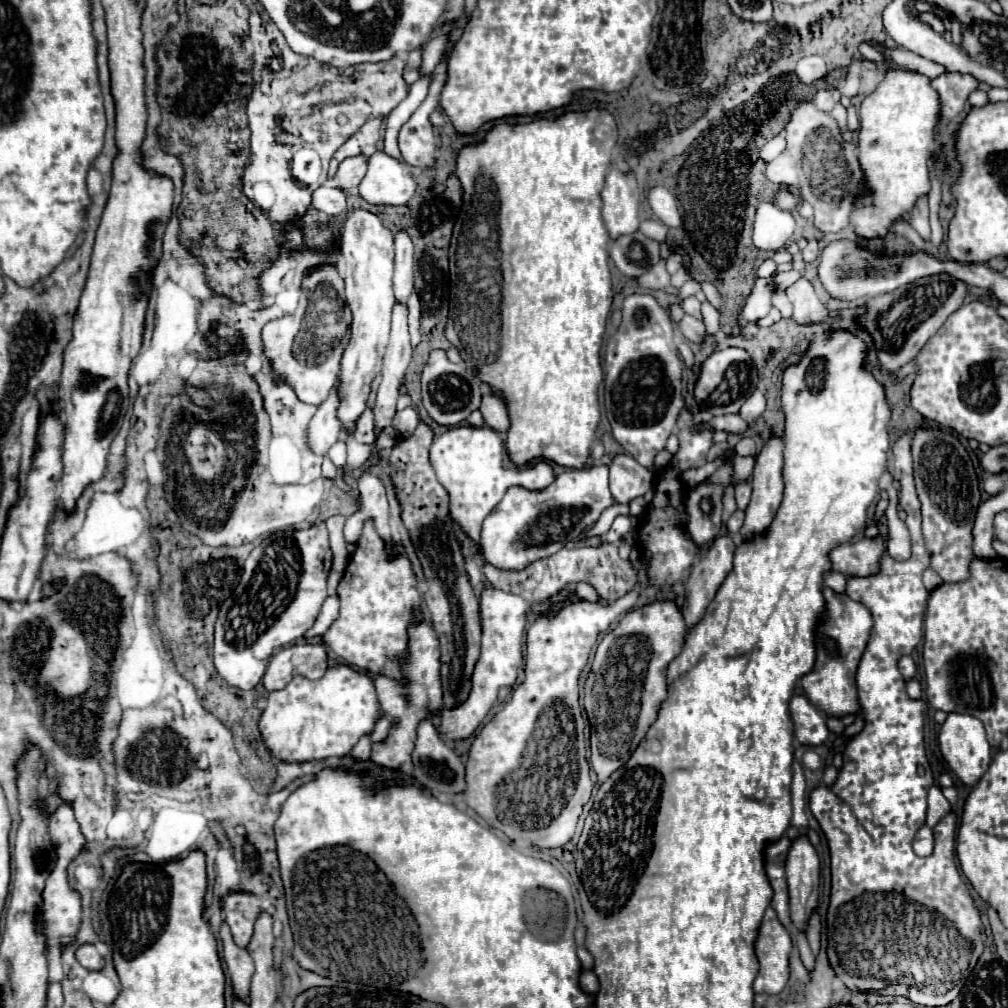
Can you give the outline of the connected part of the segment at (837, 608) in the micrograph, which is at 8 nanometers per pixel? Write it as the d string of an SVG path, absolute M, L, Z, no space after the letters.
M825 588L823 594L827 602L827 612L817 628L817 662L815 662L815 670L801 678L801 684L805 688L809 702L815 708L825 712L825 716L843 718L847 714L859 712L855 672L857 672L861 654L865 652L865 646L873 628L873 619L869 610L860 602L847 597L847 604L845 604L841 602L842 597L835 594L831 588Z

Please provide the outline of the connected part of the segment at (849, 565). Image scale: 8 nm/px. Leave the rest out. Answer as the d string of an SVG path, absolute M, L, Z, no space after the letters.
M863 538L855 544L849 544L849 550L844 550L840 544L829 554L833 562L833 570L847 576L871 576L879 572L881 556L885 554L883 538Z

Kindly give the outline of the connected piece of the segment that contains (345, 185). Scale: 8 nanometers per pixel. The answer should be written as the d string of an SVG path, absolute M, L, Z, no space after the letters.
M365 154L355 156L355 158L347 158L339 164L335 180L343 192L349 192L351 188L355 188L361 182L361 178L365 176L365 170L367 170L367 156Z

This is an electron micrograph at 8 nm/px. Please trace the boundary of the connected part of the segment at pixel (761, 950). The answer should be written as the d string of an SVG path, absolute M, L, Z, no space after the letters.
M767 908L755 938L755 954L759 958L759 974L753 982L757 994L779 994L789 978L791 936L777 920L773 908Z

